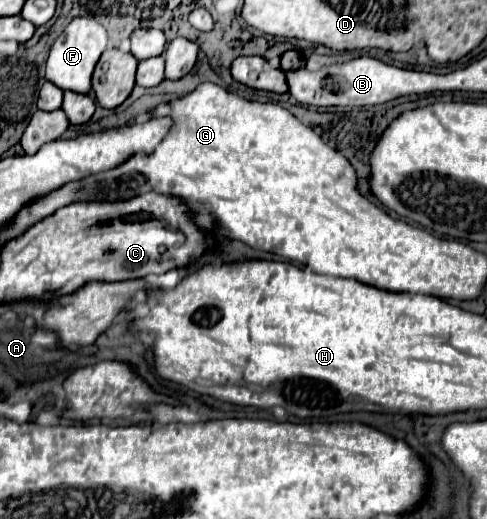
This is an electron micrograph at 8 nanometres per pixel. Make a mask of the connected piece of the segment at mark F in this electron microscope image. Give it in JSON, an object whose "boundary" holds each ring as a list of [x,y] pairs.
{"boundary":[[[77,17],[65,27],[65,31],[51,45],[45,63],[45,77],[59,89],[87,93],[91,89],[91,71],[105,49],[107,49],[107,33],[103,25],[99,25],[93,17]]]}

